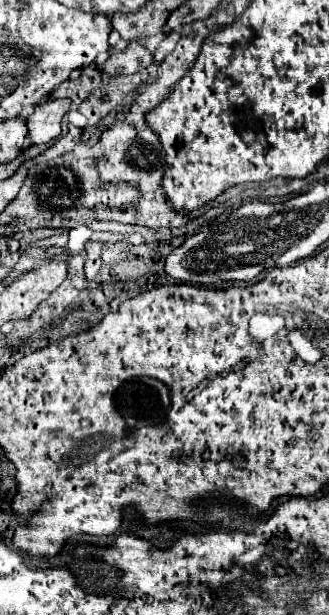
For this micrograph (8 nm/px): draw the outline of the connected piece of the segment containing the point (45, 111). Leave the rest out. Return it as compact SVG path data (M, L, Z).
M45 102L43 106L37 106L35 112L27 118L31 144L47 144L51 140L57 140L61 136L61 120L67 110L69 104L55 102Z

